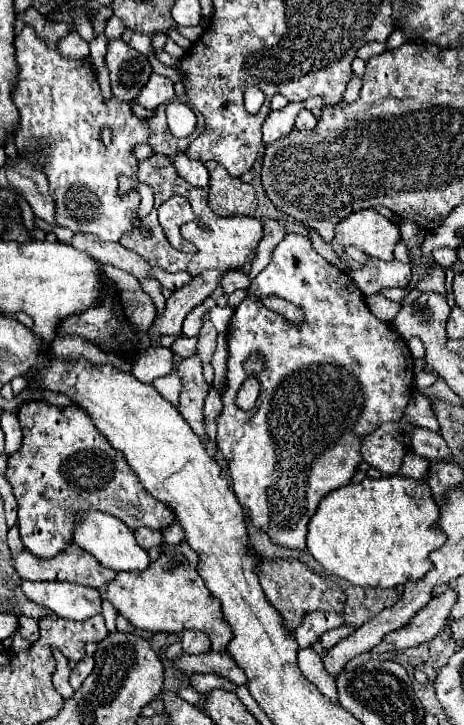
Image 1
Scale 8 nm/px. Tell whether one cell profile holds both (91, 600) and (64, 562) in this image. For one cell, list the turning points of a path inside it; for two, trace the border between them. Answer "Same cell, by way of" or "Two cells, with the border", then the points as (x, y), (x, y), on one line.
Two cells, with the border (23, 581), (45, 583), (49, 581), (71, 582), (74, 584), (78, 583), (83, 584), (84, 586), (94, 587), (97, 589), (101, 589), (103, 591)

